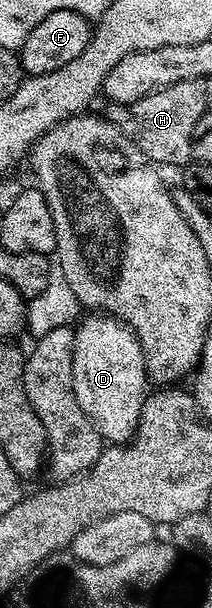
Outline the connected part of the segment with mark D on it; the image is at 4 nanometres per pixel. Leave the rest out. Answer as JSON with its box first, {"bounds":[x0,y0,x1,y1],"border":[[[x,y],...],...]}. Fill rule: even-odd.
{"bounds":[73,317,149,442],"border":[[[85,317],[74,326],[73,391],[77,395],[77,403],[81,403],[81,411],[85,411],[104,442],[130,442],[139,426],[141,407],[149,392],[147,364],[139,340],[134,329],[115,317]]]}

